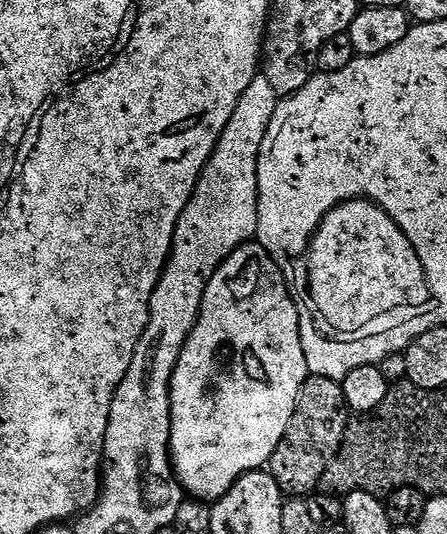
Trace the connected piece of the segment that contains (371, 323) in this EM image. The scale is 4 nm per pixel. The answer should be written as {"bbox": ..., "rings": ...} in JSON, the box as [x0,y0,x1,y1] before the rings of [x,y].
{"bbox":[309,198,431,340],"rings":[[[358,198],[337,204],[323,218],[317,233],[309,241],[309,296],[321,320],[338,337],[365,340],[375,334],[395,330],[395,326],[416,321],[421,307],[430,303],[431,293],[423,262],[411,246],[407,234],[389,215],[371,200]]]}

